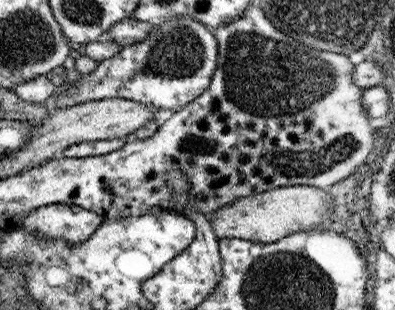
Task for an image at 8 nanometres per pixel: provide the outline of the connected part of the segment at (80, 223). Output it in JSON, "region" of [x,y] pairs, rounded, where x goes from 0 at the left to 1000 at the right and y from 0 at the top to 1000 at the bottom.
{"region":[[[154,655],[76,684],[53,735],[81,771],[157,774],[172,790],[197,790],[225,774],[258,716],[263,703],[238,684]]]}

